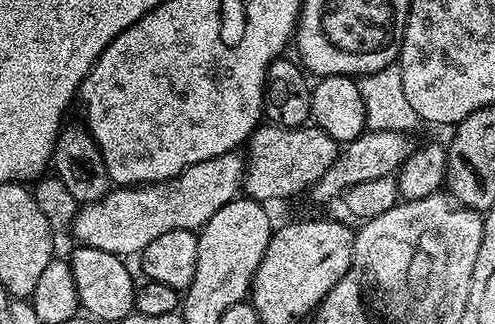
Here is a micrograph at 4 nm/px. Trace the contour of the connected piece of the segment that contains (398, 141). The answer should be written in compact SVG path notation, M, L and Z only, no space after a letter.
M365 130L363 135L354 141L343 144L337 154L334 165L318 177L318 181L310 189L310 196L316 203L328 203L331 199L339 200L348 188L358 185L362 181L375 181L377 177L396 175L406 157L414 149L413 136L402 131Z

